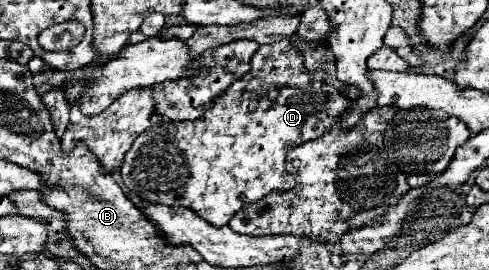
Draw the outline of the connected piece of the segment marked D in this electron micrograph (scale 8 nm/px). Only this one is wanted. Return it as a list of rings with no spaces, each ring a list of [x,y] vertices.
[[[281,39],[271,45],[261,45],[251,61],[251,71],[237,79],[225,93],[215,99],[213,109],[205,111],[195,121],[171,121],[153,125],[143,131],[125,153],[121,179],[127,189],[143,201],[163,203],[171,207],[189,207],[215,227],[223,227],[247,203],[263,199],[271,191],[289,191],[295,179],[285,171],[285,155],[291,147],[309,139],[321,137],[349,107],[349,99],[341,91],[323,83],[321,75],[309,73],[303,67],[303,57]]]

